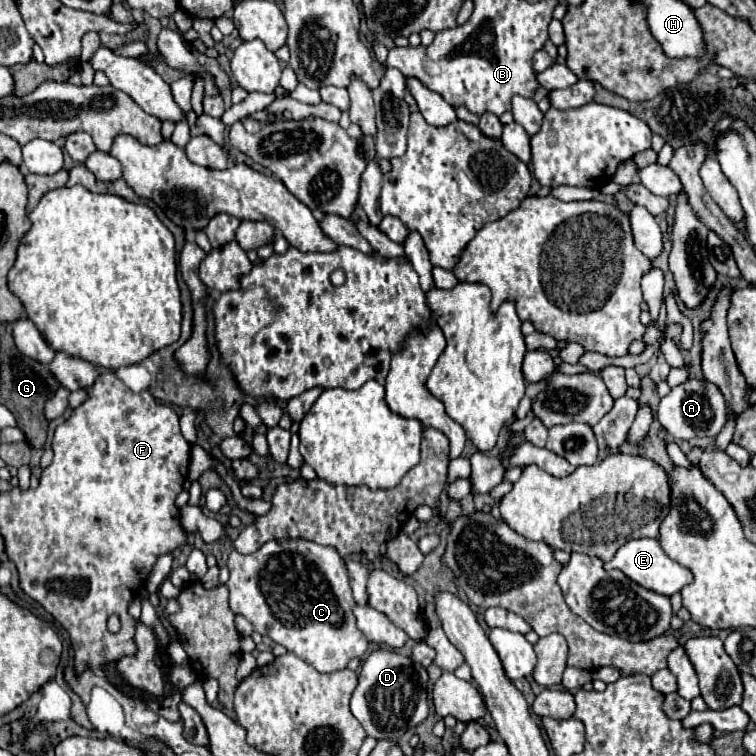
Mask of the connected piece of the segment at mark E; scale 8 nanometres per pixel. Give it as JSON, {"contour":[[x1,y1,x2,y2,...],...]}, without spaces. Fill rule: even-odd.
{"contour":[[639,538,639,540,629,540,625,542,613,560,609,560,605,564,607,570,613,570,613,568,619,568,623,574,627,574,633,582,637,582,639,586,647,588,647,590,653,590,657,594,663,594,663,596,673,596,675,592,681,592,683,586,691,584,693,582,693,572,685,566,681,566,679,562,671,560,665,550,661,548,661,544,655,540,655,538]]}

